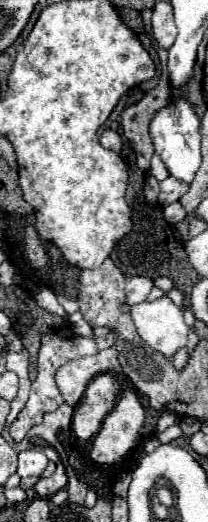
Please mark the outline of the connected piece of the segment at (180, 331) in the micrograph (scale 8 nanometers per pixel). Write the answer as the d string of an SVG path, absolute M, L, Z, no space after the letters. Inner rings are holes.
M168 296L134 304L132 320L140 338L166 358L172 358L186 346L190 328L182 318L182 310Z

